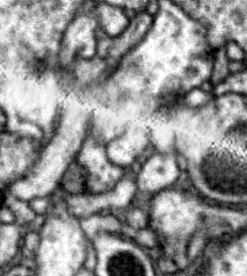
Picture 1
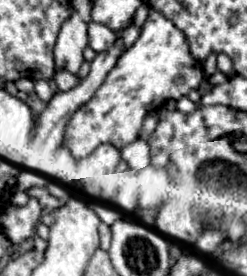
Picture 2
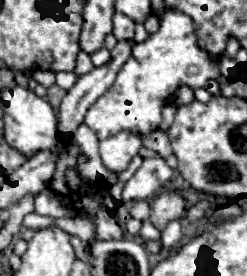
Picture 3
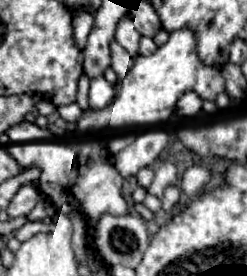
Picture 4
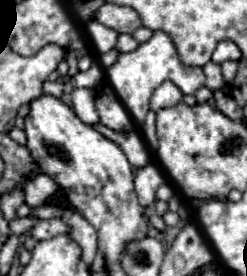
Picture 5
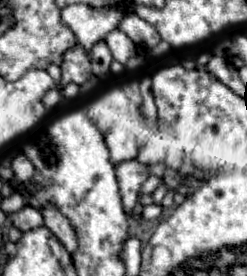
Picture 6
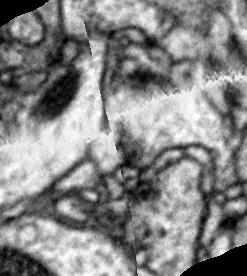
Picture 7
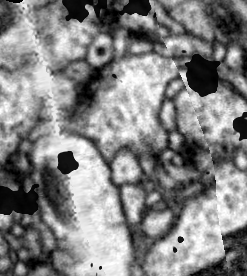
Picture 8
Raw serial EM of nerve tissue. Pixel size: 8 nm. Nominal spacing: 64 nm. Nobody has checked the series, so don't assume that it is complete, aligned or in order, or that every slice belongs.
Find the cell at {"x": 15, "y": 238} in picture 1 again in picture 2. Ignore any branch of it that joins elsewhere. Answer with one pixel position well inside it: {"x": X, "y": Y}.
{"x": 17, "y": 223}

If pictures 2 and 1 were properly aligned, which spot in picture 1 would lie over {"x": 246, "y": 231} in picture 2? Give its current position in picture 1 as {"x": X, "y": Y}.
{"x": 244, "y": 219}

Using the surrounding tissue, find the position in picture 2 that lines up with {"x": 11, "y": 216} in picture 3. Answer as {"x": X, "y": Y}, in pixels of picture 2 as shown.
{"x": 32, "y": 201}

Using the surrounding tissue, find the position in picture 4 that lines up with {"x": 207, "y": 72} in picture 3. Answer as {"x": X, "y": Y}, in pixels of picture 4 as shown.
{"x": 214, "y": 84}

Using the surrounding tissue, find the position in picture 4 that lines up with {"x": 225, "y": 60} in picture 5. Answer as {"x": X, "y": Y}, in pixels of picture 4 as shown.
{"x": 243, "y": 61}

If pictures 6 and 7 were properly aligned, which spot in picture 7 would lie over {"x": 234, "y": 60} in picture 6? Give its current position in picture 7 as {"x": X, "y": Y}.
{"x": 229, "y": 225}

